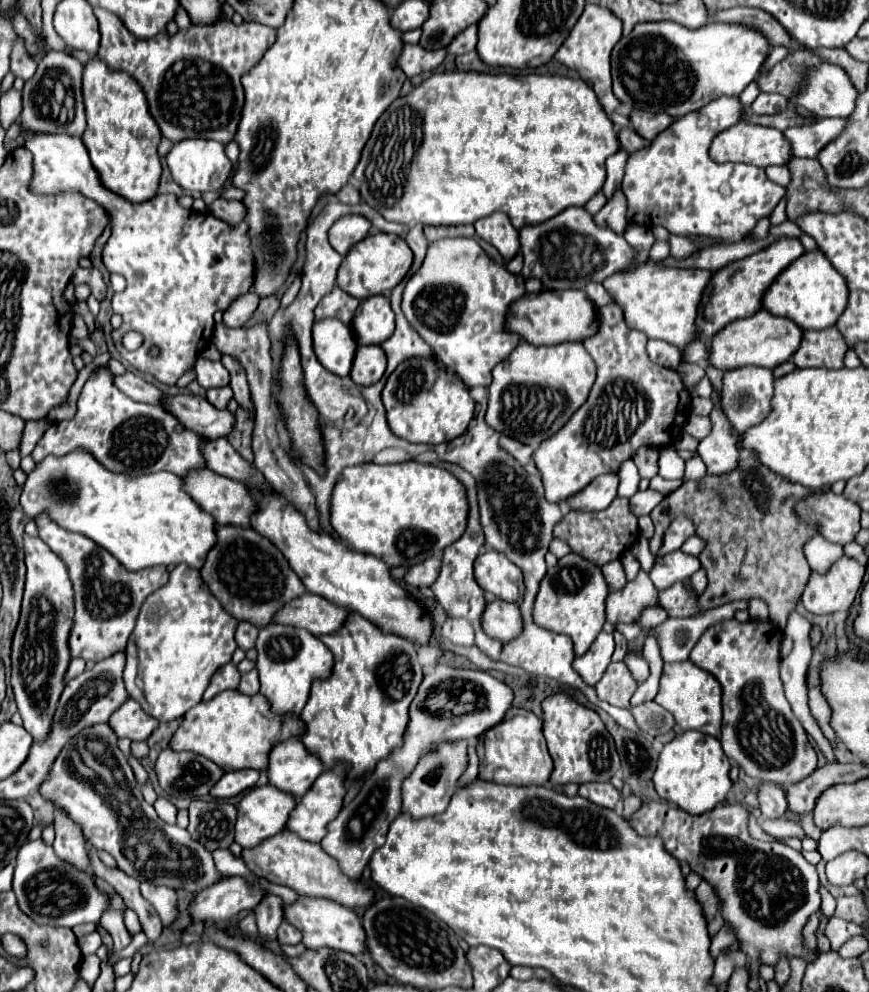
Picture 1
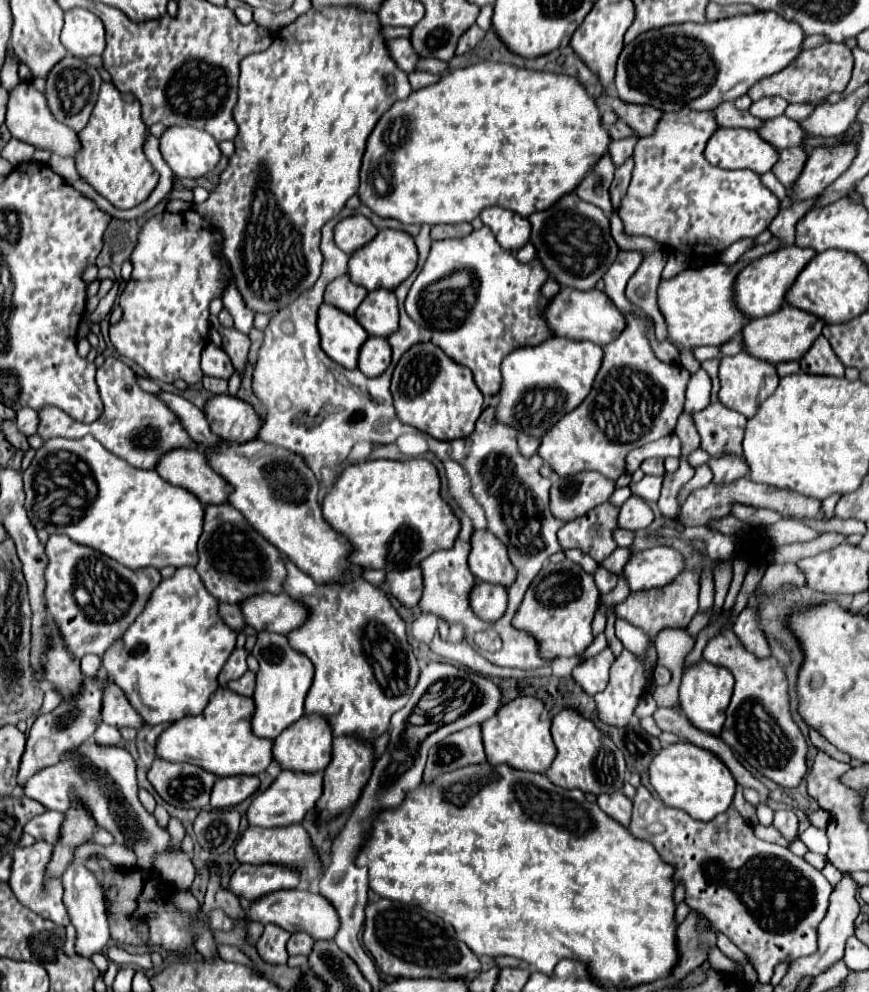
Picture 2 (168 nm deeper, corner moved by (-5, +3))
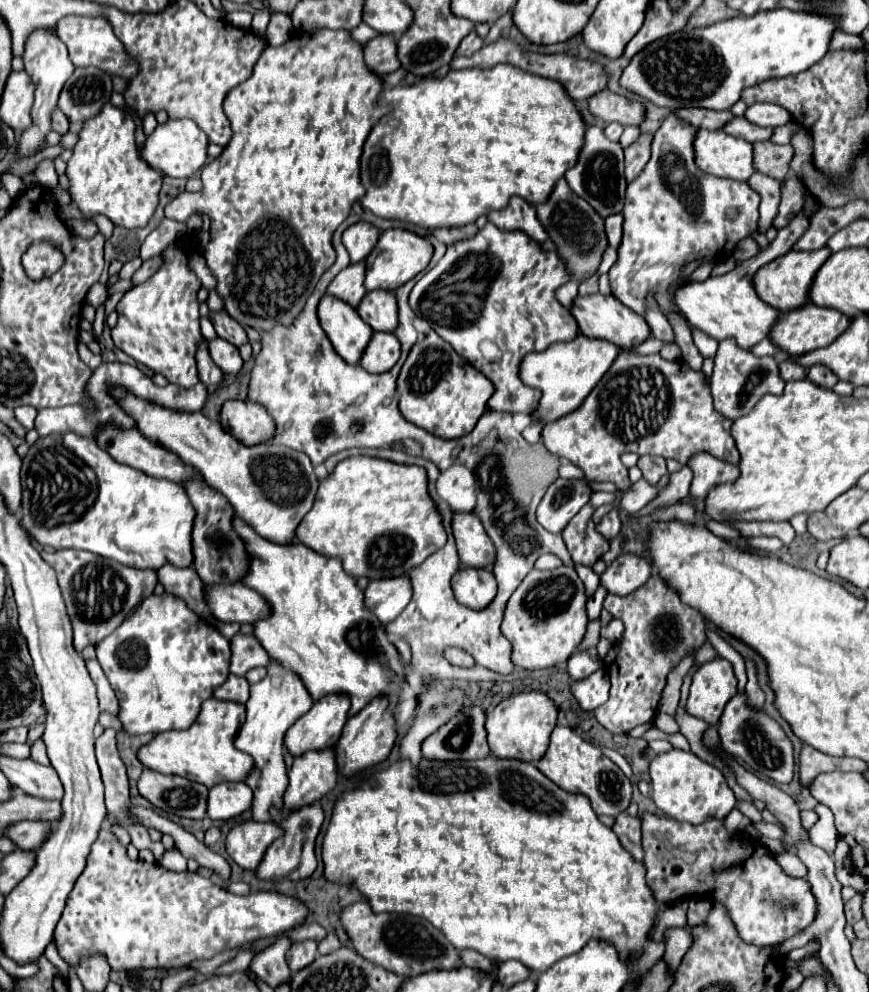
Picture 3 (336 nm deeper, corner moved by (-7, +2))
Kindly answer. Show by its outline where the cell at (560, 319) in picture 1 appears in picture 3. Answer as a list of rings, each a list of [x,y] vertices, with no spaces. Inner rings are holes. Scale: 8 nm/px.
[[[592,294],[592,296],[578,296],[572,308],[572,314],[578,322],[578,328],[582,330],[584,336],[588,338],[602,338],[608,340],[620,348],[632,348],[636,344],[642,344],[644,340],[650,338],[650,326],[648,322],[632,312],[628,306],[620,304],[620,300],[616,300],[612,294],[604,296],[604,294]]]

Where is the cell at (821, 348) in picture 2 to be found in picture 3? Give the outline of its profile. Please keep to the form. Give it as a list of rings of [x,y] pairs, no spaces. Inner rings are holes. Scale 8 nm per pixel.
[[[812,366],[808,370],[808,380],[814,382],[816,386],[822,386],[822,388],[834,388],[834,384],[838,382],[838,378],[826,368],[826,366]]]

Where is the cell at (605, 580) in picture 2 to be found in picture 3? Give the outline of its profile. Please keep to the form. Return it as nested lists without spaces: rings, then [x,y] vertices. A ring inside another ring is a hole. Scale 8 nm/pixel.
[[[602,588],[596,590],[596,594],[588,600],[586,608],[588,608],[588,620],[596,620],[600,616],[600,610],[602,610],[602,602],[606,598],[606,592]]]

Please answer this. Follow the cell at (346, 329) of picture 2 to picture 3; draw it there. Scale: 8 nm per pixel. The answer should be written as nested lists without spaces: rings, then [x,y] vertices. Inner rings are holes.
[[[322,296],[318,304],[318,318],[326,330],[334,350],[348,362],[356,364],[364,354],[374,330],[366,324],[356,308],[344,304],[336,296]]]

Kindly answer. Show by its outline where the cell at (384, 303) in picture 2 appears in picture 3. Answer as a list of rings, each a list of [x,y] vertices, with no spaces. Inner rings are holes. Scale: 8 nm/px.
[[[372,290],[358,304],[358,314],[376,332],[394,332],[398,326],[398,304],[396,294],[388,290]]]

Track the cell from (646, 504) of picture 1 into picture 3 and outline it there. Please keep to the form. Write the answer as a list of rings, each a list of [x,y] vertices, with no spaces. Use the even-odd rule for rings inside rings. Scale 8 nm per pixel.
[[[612,508],[612,510],[600,520],[600,524],[596,524],[596,530],[598,530],[606,540],[612,540],[612,538],[620,532],[620,526],[622,526],[620,514]]]

